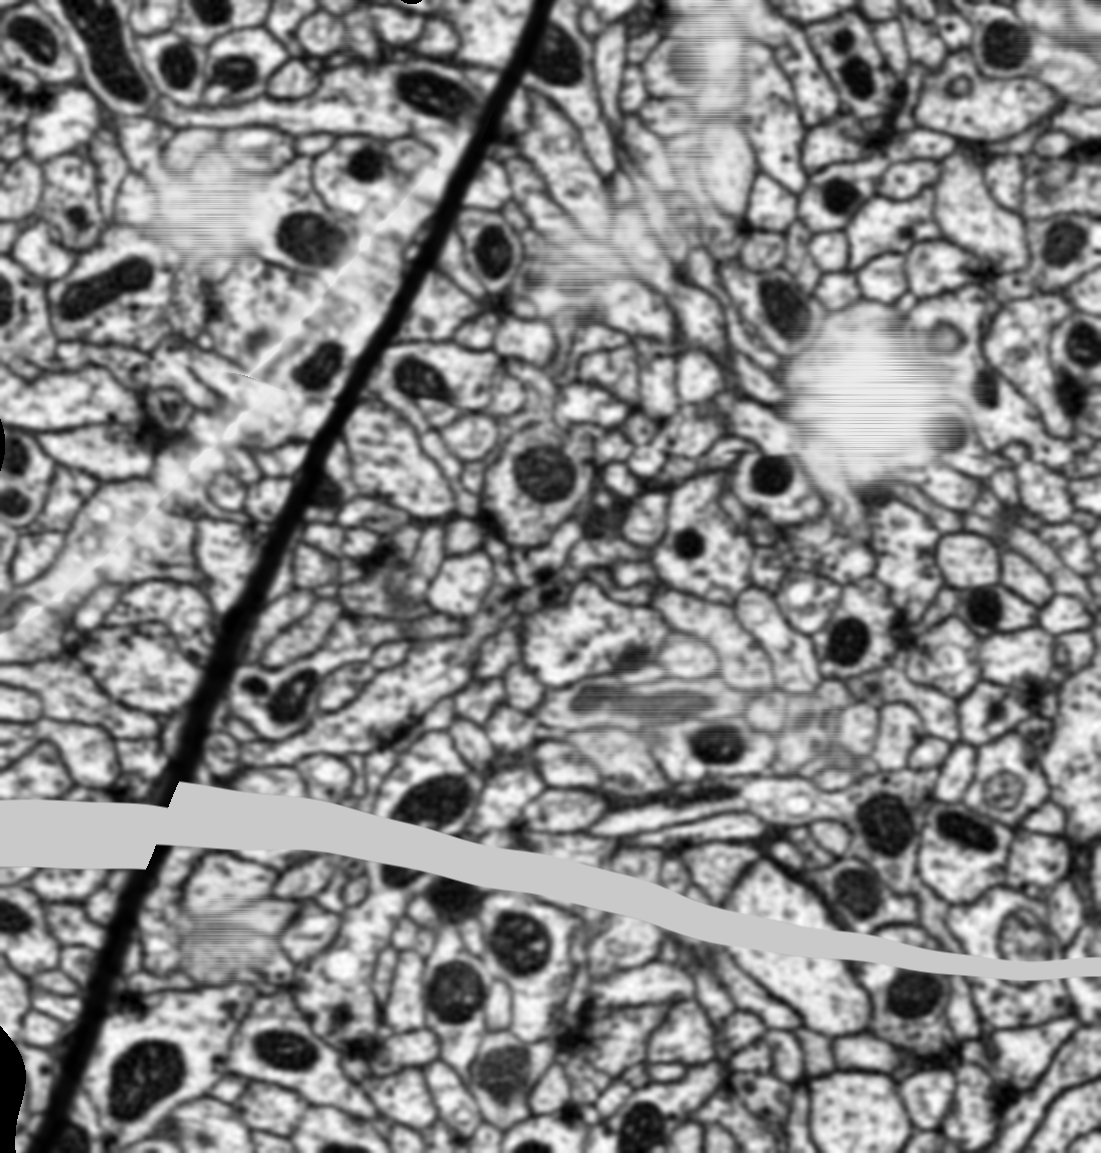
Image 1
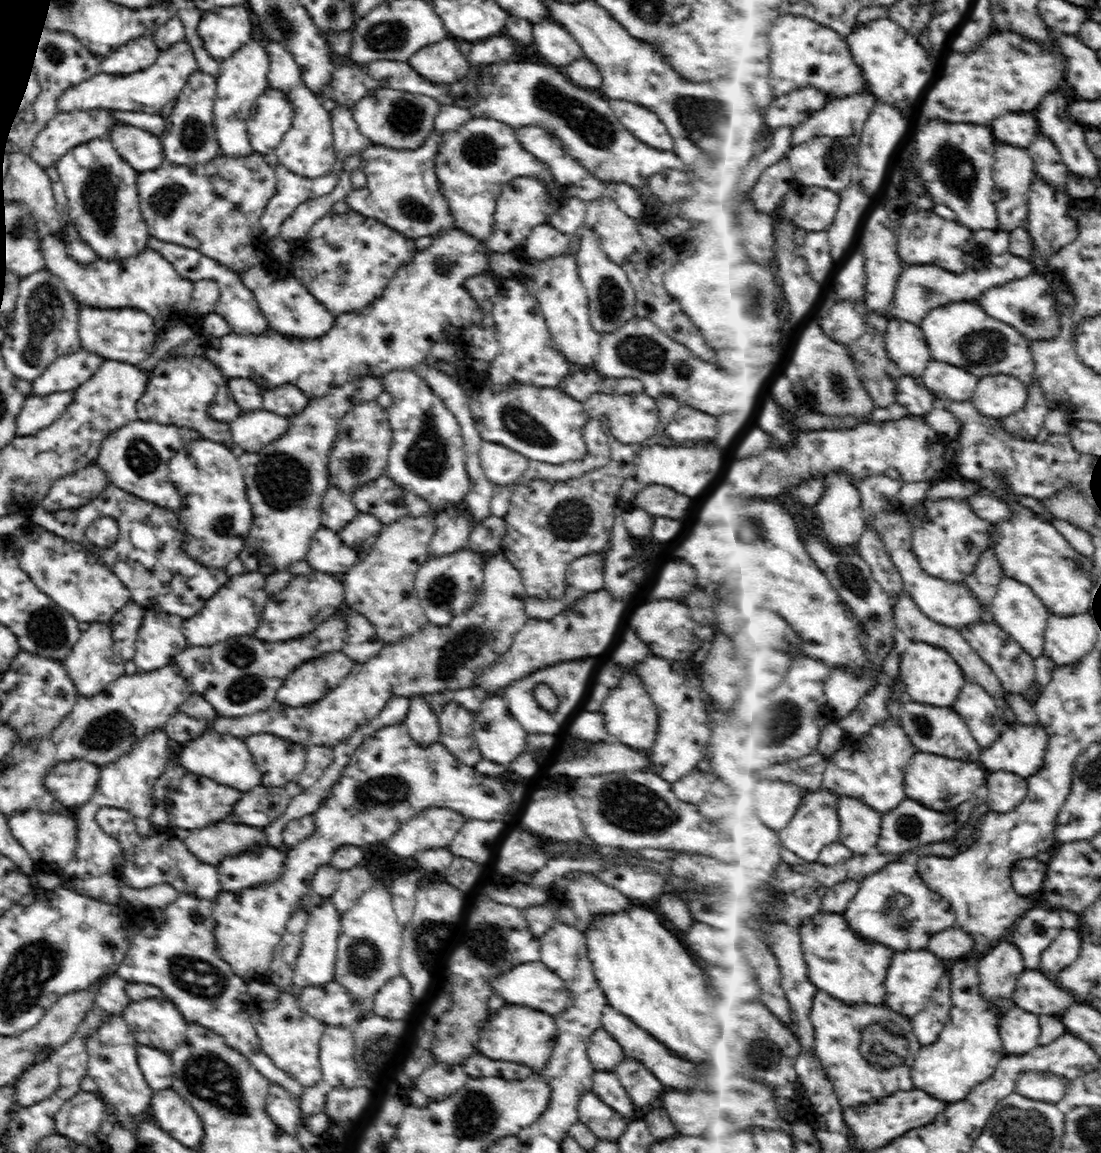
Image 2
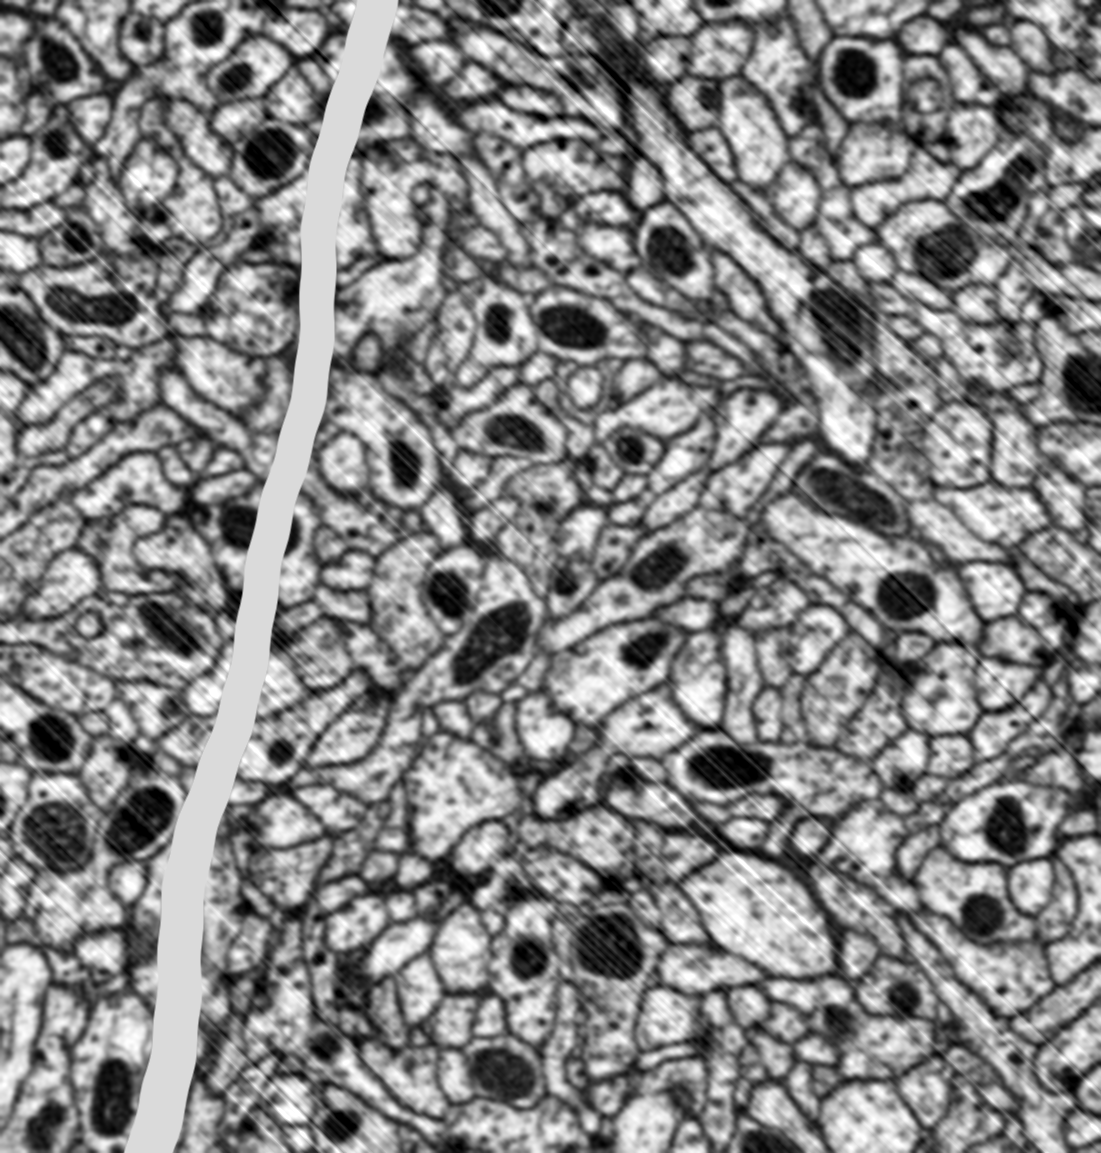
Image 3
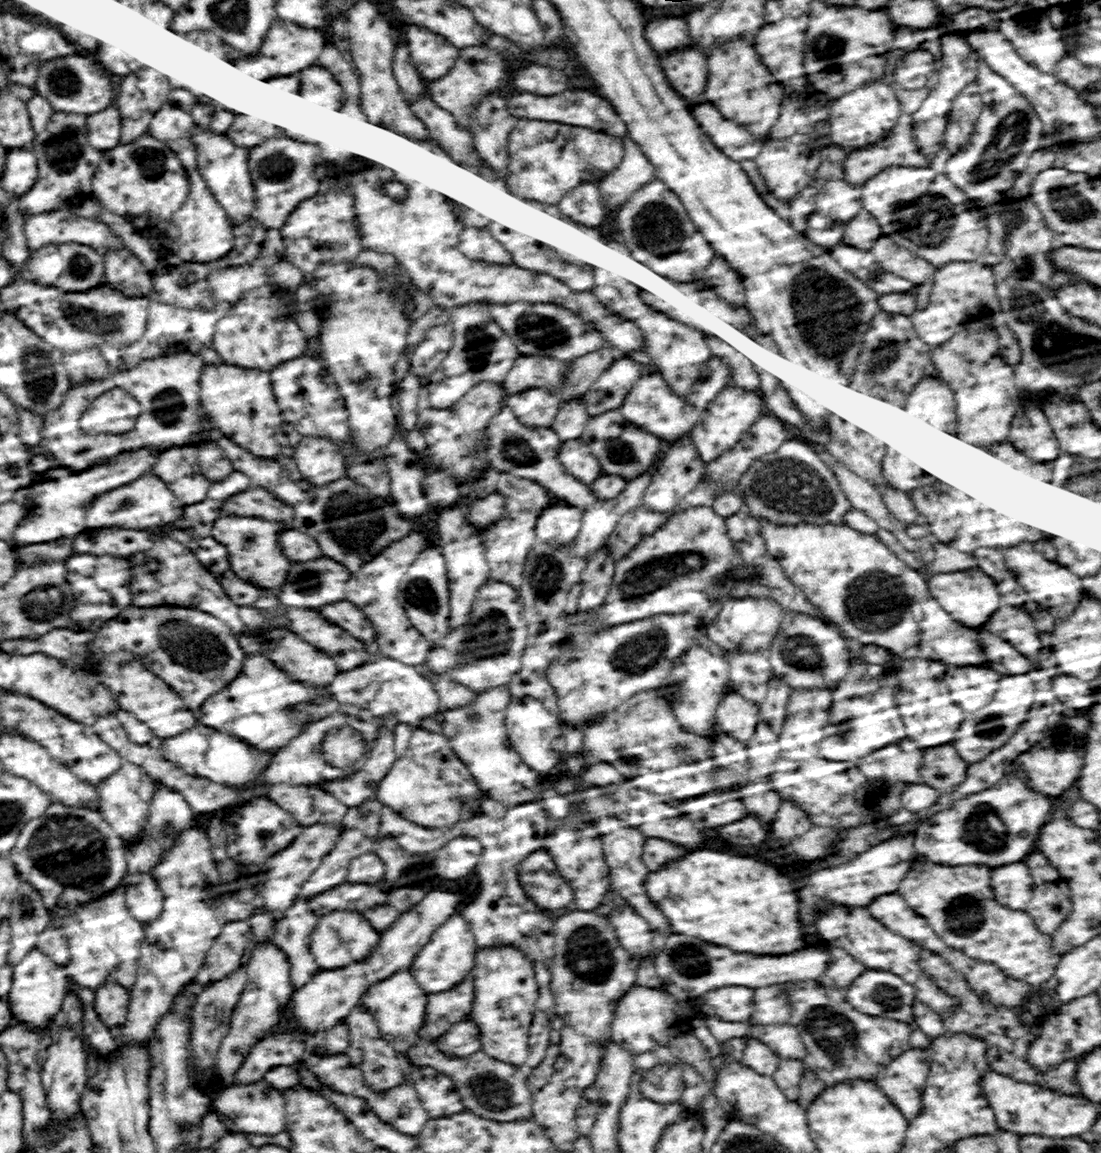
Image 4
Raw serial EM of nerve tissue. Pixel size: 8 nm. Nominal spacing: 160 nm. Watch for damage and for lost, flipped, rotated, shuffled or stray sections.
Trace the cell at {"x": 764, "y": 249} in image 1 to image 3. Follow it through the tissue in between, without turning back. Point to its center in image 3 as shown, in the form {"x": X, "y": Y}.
{"x": 813, "y": 250}

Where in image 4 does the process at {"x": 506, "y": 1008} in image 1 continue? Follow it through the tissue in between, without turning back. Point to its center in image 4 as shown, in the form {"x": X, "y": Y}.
{"x": 463, "y": 1040}

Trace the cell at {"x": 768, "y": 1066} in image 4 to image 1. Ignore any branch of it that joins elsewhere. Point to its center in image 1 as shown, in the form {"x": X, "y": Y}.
{"x": 758, "y": 1056}

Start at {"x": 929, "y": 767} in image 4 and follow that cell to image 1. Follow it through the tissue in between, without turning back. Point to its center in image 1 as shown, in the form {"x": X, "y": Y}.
{"x": 879, "y": 688}

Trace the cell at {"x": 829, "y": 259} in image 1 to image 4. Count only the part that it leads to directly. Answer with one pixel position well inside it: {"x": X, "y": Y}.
{"x": 862, "y": 233}

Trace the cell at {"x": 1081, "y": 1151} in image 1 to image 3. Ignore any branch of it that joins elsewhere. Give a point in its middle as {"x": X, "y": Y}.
{"x": 1081, "y": 1128}

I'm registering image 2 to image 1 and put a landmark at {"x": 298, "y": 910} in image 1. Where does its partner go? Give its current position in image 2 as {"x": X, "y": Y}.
{"x": 232, "y": 838}

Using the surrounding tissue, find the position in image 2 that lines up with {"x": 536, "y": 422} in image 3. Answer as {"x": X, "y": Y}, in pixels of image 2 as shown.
{"x": 577, "y": 436}

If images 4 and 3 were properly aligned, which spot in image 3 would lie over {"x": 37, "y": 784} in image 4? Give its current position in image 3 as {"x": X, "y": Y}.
{"x": 23, "y": 769}

